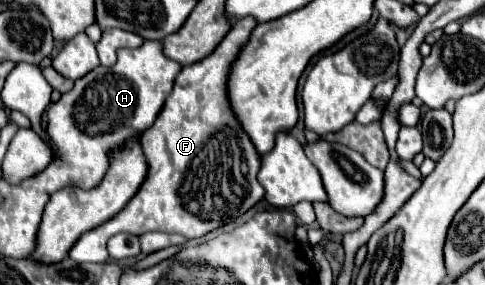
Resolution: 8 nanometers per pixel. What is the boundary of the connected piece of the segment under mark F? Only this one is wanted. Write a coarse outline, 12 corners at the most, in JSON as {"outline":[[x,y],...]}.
{"outline":[[256,25],[180,71],[142,137],[146,181],[70,259],[116,233],[196,239],[264,197],[226,99]]}

